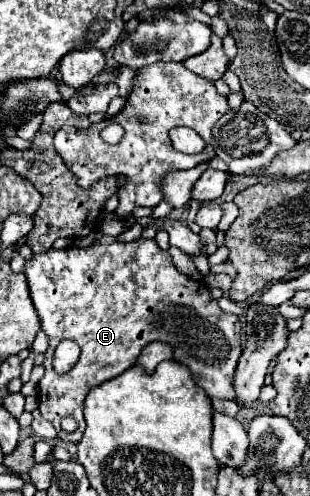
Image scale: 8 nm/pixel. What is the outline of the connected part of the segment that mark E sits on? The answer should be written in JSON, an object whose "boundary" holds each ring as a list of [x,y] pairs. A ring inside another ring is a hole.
{"boundary":[[[139,238],[135,242],[93,244],[89,248],[51,248],[43,254],[33,254],[31,260],[25,262],[25,276],[33,306],[41,320],[41,328],[49,336],[49,348],[43,360],[45,376],[39,382],[39,412],[55,426],[61,440],[75,444],[81,440],[85,430],[83,402],[87,392],[93,386],[103,384],[105,380],[111,380],[131,368],[143,346],[147,346],[149,342],[169,344],[173,348],[173,360],[187,366],[193,374],[195,384],[199,384],[211,398],[235,400],[231,376],[241,356],[241,322],[237,316],[227,314],[219,308],[217,300],[211,296],[203,282],[181,274],[175,268],[169,252],[161,250],[155,240]],[[65,338],[79,344],[81,356],[67,374],[57,374],[53,368],[53,352]],[[63,418],[73,418],[77,422],[77,430],[65,432],[61,428]]]}

